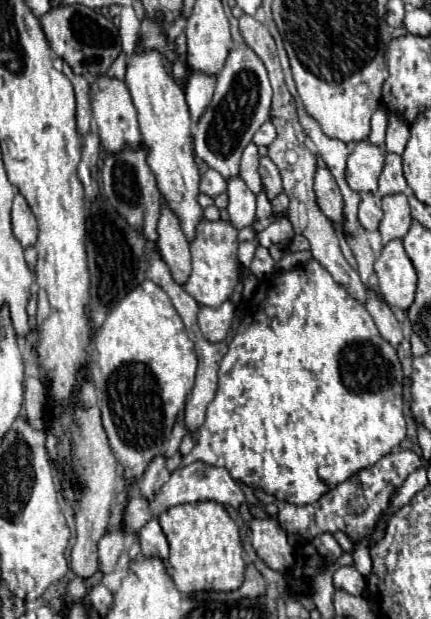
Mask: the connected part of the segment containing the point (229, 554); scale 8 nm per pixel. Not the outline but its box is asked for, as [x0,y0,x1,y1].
[159,503,245,593]

